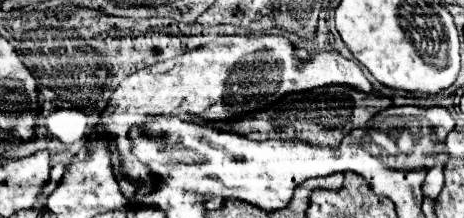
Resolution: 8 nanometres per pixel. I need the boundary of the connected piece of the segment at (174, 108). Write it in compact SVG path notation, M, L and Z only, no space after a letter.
M230 34L230 36L216 36L206 46L198 46L192 50L186 50L184 54L152 64L148 68L142 68L128 78L120 82L120 86L114 90L106 112L122 112L120 118L102 118L104 124L104 134L108 136L108 148L112 154L112 168L114 176L118 180L130 178L130 180L154 180L154 174L132 156L130 152L130 142L128 142L128 128L130 126L144 126L144 114L176 114L178 118L184 118L186 122L192 122L192 116L198 120L232 120L242 116L244 112L258 110L266 106L268 102L276 100L278 94L288 94L288 92L302 92L302 90L312 90L318 86L328 86L328 84L346 84L354 86L362 92L372 92L372 84L366 80L364 72L360 70L358 64L352 60L344 58L338 50L320 50L312 58L302 60L298 58L298 48L286 38L286 36L276 36L276 34Z

